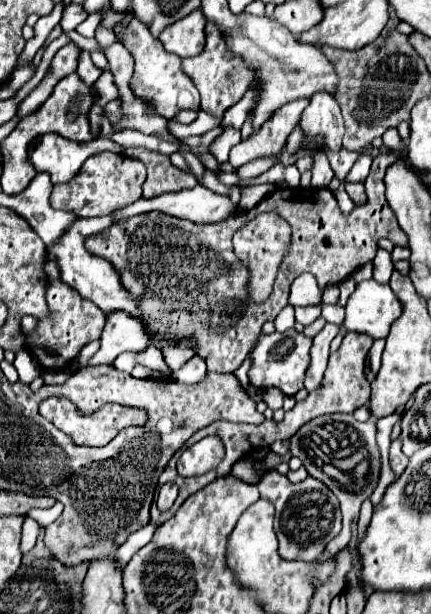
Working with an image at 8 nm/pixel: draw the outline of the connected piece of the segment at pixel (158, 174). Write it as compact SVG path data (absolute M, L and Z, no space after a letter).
M143 147L125 149L125 155L131 155L145 163L147 177L142 186L142 197L151 198L167 192L177 192L195 187L197 179L193 173L187 173L175 167L169 161L169 155L147 151Z

